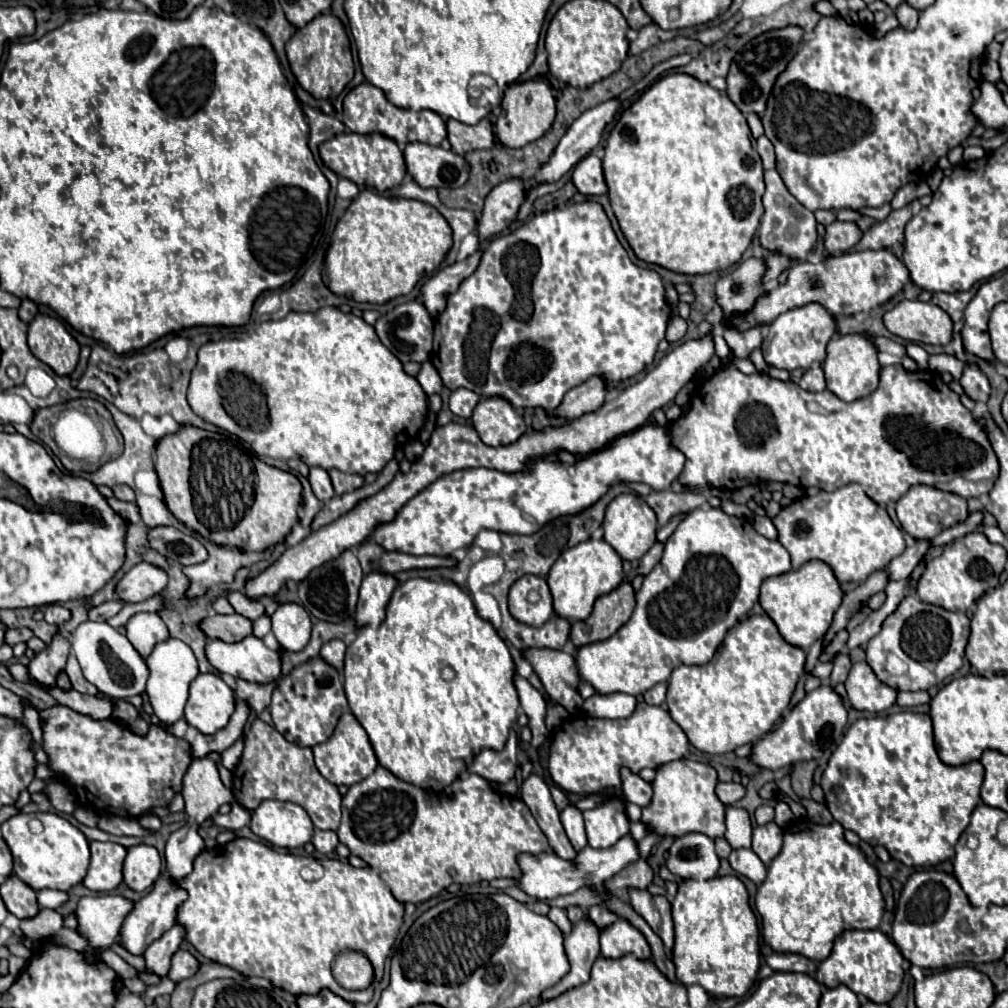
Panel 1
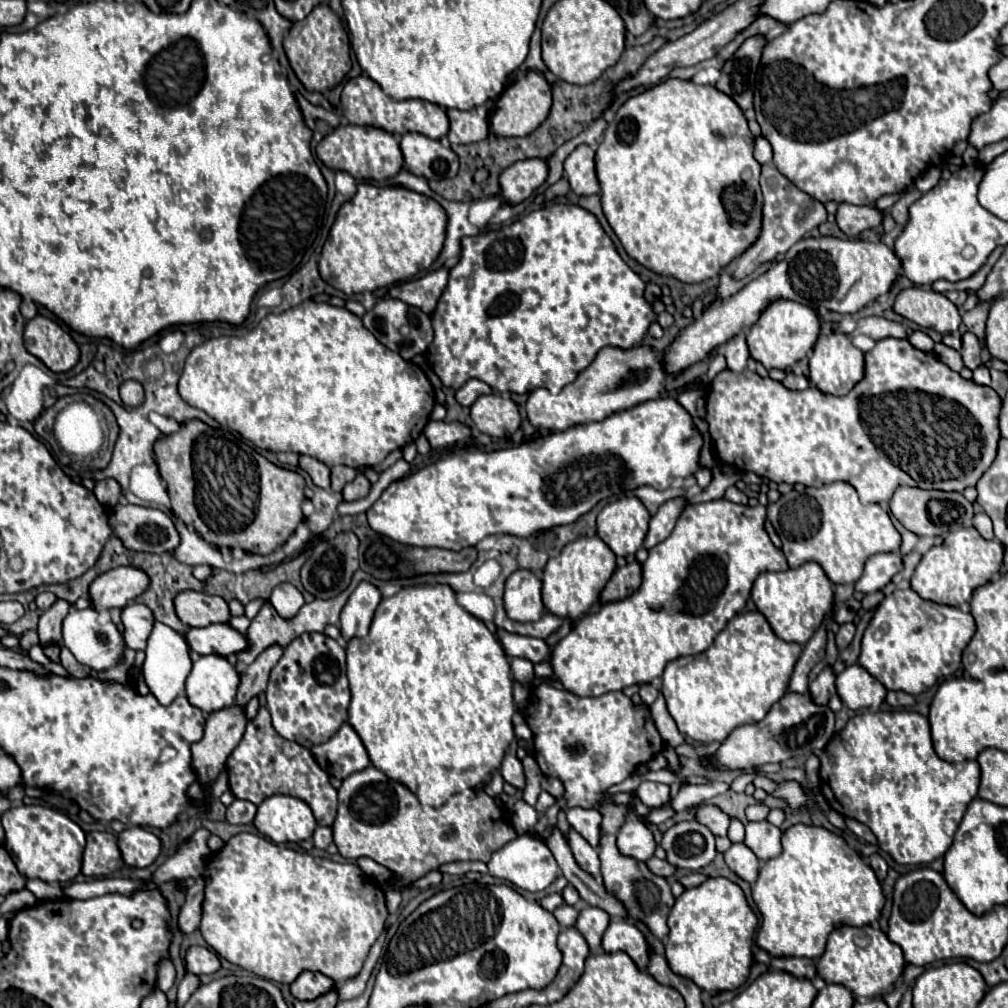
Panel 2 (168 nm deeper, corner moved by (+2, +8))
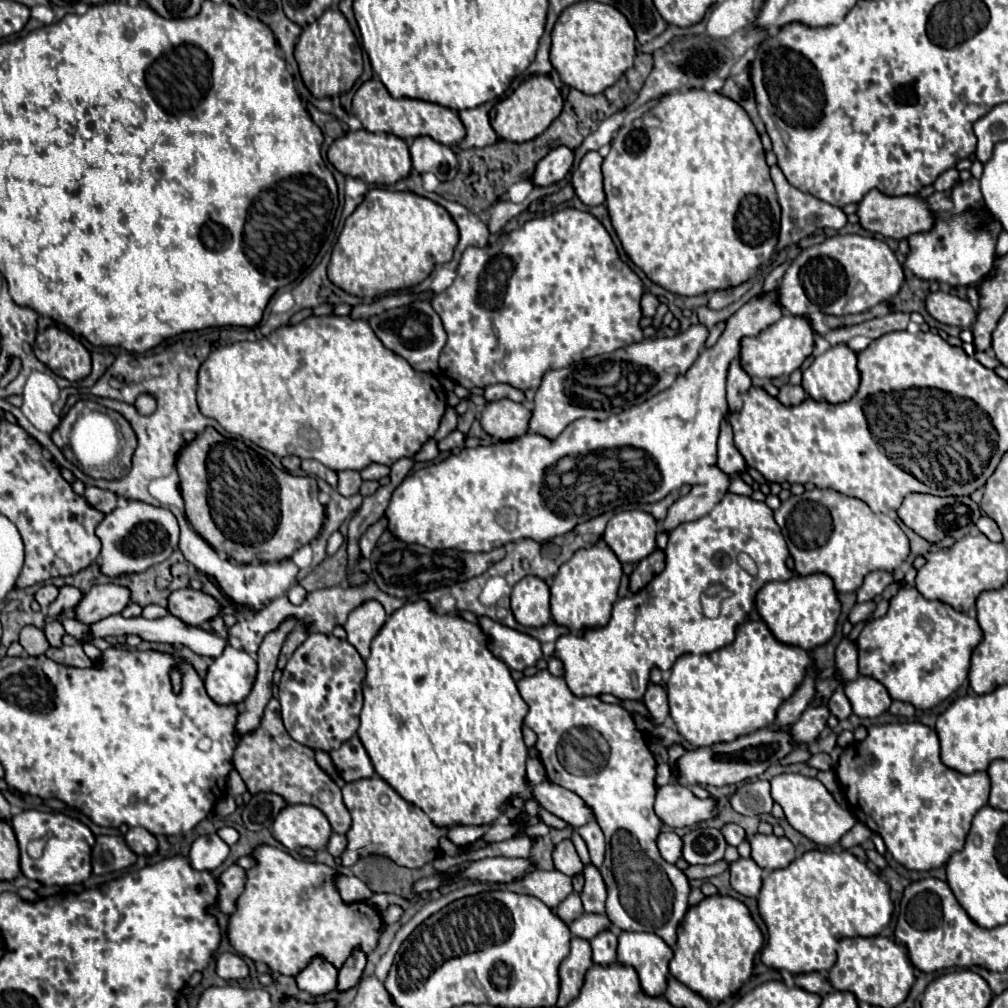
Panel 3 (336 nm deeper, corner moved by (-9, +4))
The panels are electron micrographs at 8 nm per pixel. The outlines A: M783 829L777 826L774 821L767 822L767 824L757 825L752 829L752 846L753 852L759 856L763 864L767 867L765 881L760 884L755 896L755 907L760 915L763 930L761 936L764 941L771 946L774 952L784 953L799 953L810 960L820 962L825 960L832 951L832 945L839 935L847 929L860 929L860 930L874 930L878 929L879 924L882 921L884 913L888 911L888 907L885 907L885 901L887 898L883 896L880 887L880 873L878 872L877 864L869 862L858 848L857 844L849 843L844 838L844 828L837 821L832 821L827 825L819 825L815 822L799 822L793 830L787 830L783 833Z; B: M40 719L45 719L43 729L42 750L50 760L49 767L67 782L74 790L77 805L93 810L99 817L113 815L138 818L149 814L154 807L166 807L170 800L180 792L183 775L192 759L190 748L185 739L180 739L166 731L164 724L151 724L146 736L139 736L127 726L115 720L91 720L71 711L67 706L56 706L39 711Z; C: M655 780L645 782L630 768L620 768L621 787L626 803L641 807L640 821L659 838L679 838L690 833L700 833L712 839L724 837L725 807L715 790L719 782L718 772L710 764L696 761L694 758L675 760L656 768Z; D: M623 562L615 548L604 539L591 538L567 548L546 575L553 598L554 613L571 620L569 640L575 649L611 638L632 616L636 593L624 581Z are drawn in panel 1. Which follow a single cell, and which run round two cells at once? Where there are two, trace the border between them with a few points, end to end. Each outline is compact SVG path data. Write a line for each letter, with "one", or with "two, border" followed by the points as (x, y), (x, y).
A: two, border (784, 833), (780, 849), (767, 867)
B: one
C: two, border (651, 783), (650, 801), (642, 809)
D: two, border (623, 580), (618, 586), (604, 593), (594, 602), (592, 610), (586, 618), (571, 620)

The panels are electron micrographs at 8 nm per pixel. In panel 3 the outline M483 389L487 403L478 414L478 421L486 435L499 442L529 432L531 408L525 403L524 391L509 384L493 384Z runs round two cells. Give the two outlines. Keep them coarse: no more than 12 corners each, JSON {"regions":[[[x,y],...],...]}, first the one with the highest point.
{"regions":[[[509,384],[485,386],[487,403],[502,399],[525,403],[524,391]],[[488,402],[481,428],[497,442],[529,432],[530,406]]]}

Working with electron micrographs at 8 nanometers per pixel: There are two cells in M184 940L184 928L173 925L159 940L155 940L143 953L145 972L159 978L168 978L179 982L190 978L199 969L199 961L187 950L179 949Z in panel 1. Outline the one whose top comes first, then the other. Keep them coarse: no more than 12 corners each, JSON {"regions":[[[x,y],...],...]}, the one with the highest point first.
{"regions":[[[173,925],[143,953],[145,972],[168,978],[171,957],[184,940]],[[178,949],[171,957],[168,977],[176,983],[190,978],[199,963]]]}

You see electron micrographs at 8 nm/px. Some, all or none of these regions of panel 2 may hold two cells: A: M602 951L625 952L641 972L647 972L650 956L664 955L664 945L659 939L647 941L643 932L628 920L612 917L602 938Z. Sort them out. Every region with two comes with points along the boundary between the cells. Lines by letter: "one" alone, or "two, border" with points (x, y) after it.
A: one

